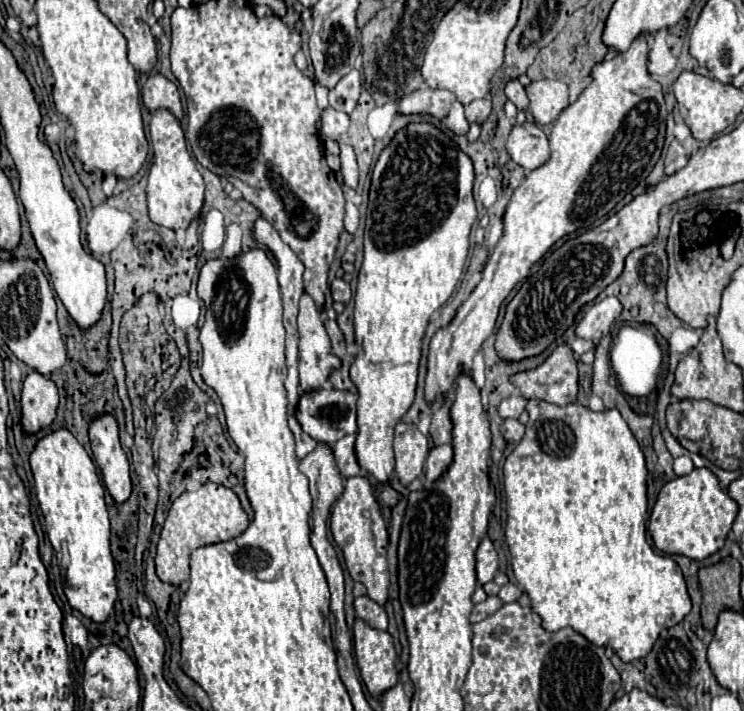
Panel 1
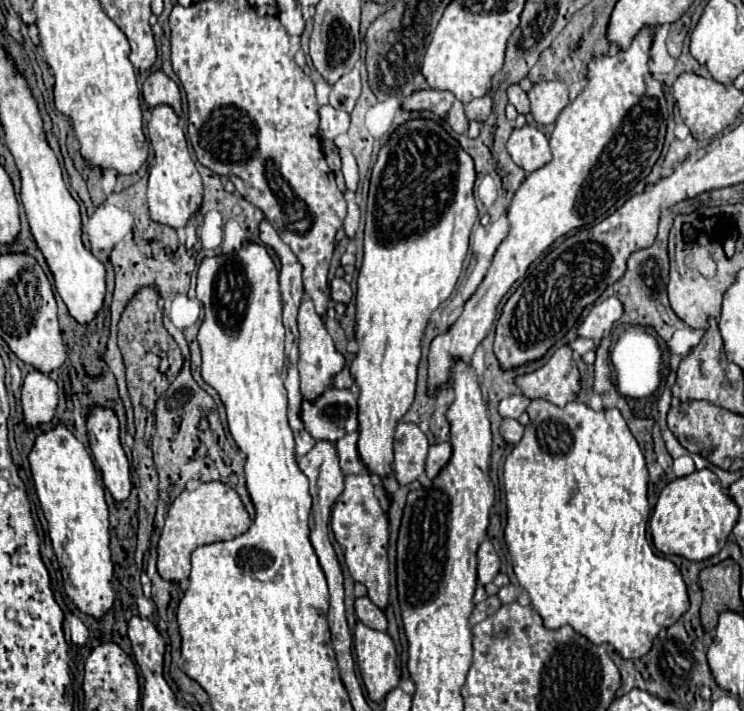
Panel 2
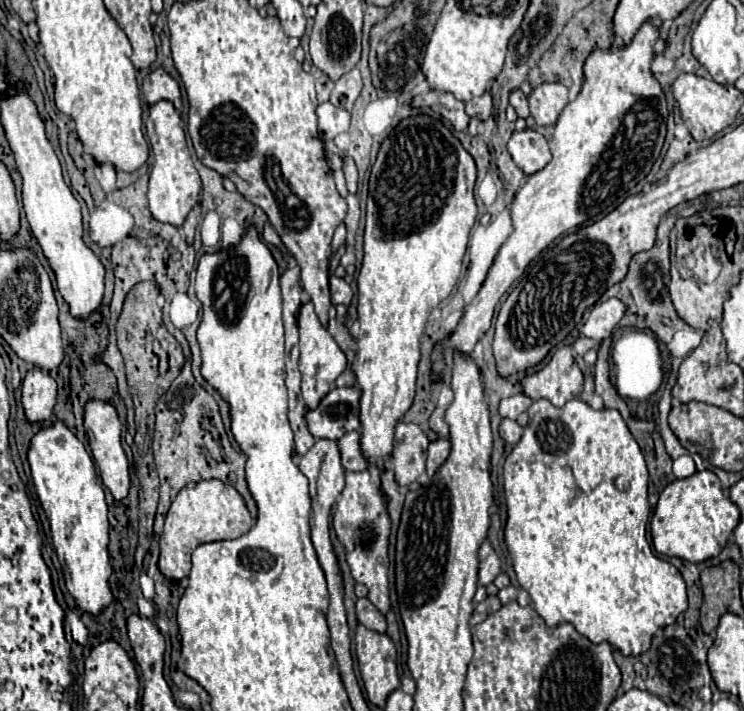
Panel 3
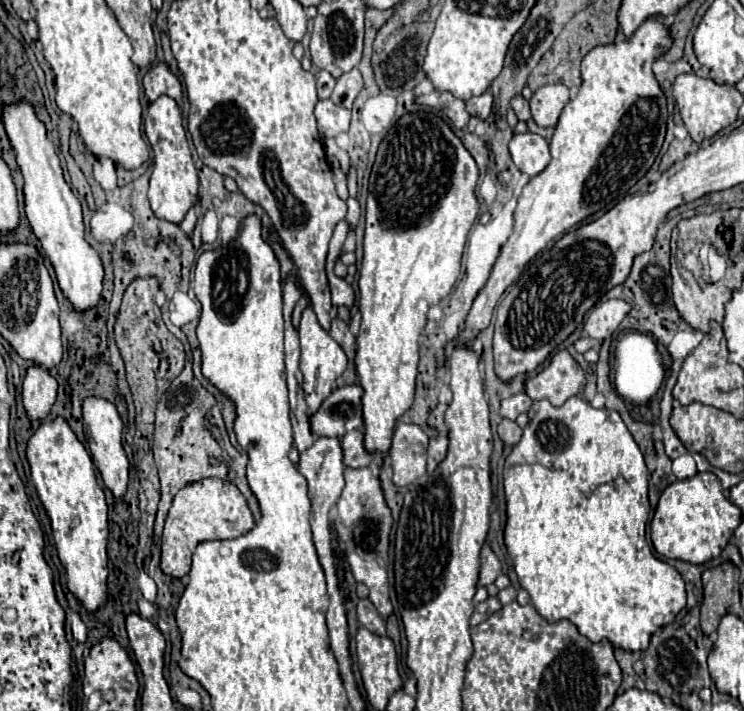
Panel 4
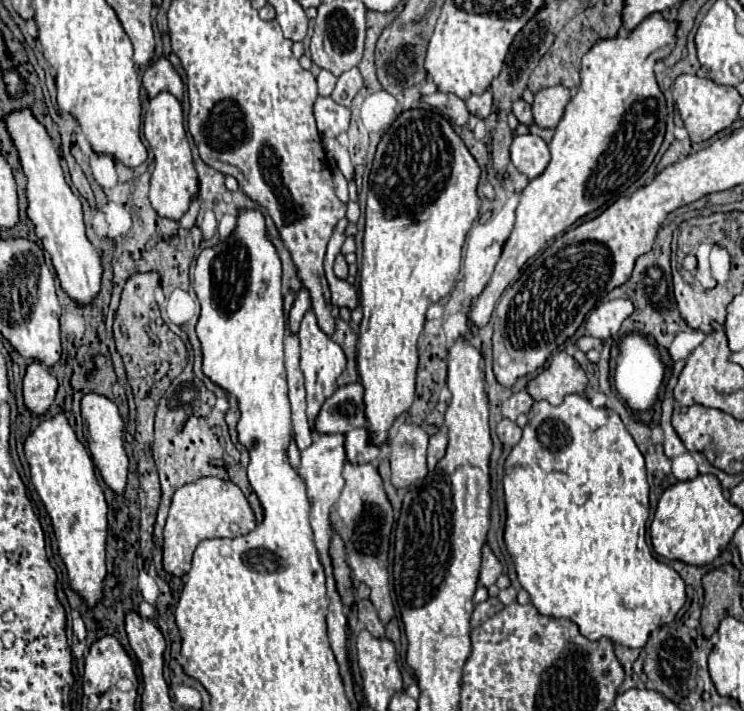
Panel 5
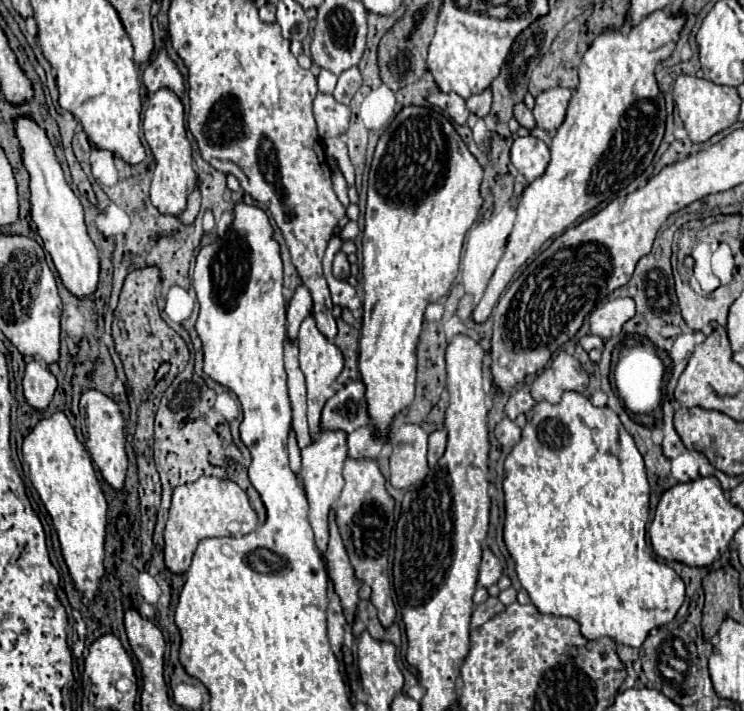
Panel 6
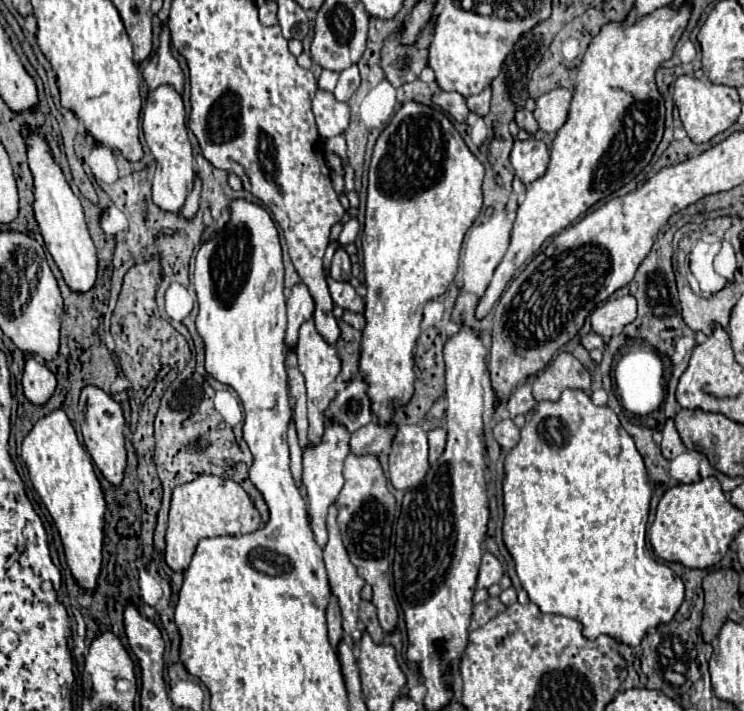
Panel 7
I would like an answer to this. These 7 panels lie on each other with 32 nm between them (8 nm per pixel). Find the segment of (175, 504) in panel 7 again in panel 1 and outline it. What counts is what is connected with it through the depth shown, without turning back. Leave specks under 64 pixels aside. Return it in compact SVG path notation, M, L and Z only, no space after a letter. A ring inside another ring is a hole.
M208 482L208 484L202 484L194 492L182 492L170 506L160 540L158 540L156 572L158 572L160 580L180 586L190 576L192 550L206 546L206 544L232 540L232 538L240 536L248 528L248 524L250 524L250 520L248 520L246 512L242 510L238 496L222 484Z

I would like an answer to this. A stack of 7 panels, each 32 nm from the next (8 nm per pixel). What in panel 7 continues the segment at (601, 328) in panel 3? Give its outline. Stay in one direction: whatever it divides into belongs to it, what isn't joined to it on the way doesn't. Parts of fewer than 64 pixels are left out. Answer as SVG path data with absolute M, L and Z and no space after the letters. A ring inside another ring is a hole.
M630 294L606 300L590 316L592 332L604 338L618 336L624 330L624 326L628 326L634 320L636 320L636 298Z

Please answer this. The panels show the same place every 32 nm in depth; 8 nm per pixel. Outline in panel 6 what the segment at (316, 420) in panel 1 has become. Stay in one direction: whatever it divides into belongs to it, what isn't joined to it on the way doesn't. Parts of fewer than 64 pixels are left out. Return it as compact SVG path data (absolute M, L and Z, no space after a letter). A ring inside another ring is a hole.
M354 380L338 390L322 412L322 430L340 428L344 432L354 432L370 422L366 404L366 386L362 380Z

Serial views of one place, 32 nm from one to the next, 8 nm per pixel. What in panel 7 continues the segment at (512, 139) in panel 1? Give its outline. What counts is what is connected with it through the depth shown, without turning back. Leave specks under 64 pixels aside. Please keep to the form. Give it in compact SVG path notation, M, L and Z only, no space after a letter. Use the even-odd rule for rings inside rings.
M536 138L528 140L514 140L514 148L510 152L510 162L516 170L516 176L522 180L524 186L532 184L536 178L544 176L548 168L548 148L544 142Z

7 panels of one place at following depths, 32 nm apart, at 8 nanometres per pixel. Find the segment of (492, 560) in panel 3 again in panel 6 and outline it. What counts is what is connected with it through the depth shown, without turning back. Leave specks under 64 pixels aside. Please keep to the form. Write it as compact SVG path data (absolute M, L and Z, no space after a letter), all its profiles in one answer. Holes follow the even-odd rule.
M484 548L484 554L482 554L482 564L480 564L480 576L478 576L478 586L492 586L500 580L502 576L502 564L498 562L498 558L488 550Z

